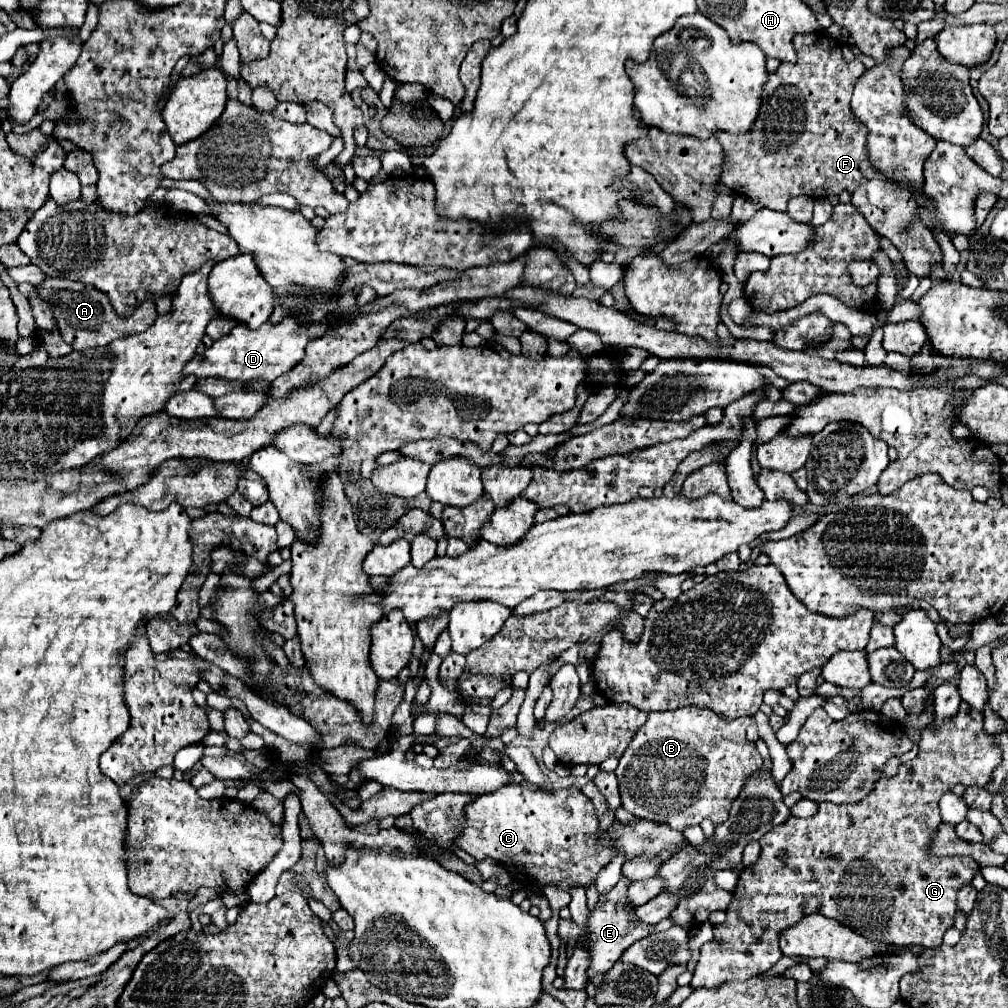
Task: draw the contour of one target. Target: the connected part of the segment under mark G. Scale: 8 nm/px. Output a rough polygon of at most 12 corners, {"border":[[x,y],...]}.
{"border":[[961,703],[859,803],[759,839],[691,987],[771,969],[811,913],[939,947],[979,865],[939,799],[999,749]]}

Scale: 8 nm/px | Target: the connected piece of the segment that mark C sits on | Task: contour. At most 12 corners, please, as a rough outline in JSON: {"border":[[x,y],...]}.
{"border":[[577,787],[473,799],[457,845],[537,893],[587,889],[619,851],[667,863],[689,845],[639,817],[597,835]]}

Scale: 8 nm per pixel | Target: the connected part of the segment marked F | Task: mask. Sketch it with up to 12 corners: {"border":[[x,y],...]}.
{"border":[[823,31],[769,75],[753,131],[715,133],[721,183],[785,211],[851,193],[929,277],[917,203],[871,169],[851,93],[867,71]]}

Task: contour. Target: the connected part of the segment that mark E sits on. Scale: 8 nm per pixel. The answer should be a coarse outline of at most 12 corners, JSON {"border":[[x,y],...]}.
{"border":[[629,883],[599,895],[589,929],[559,921],[565,943],[589,941],[589,979],[607,973],[631,943],[653,931],[623,909]]}

